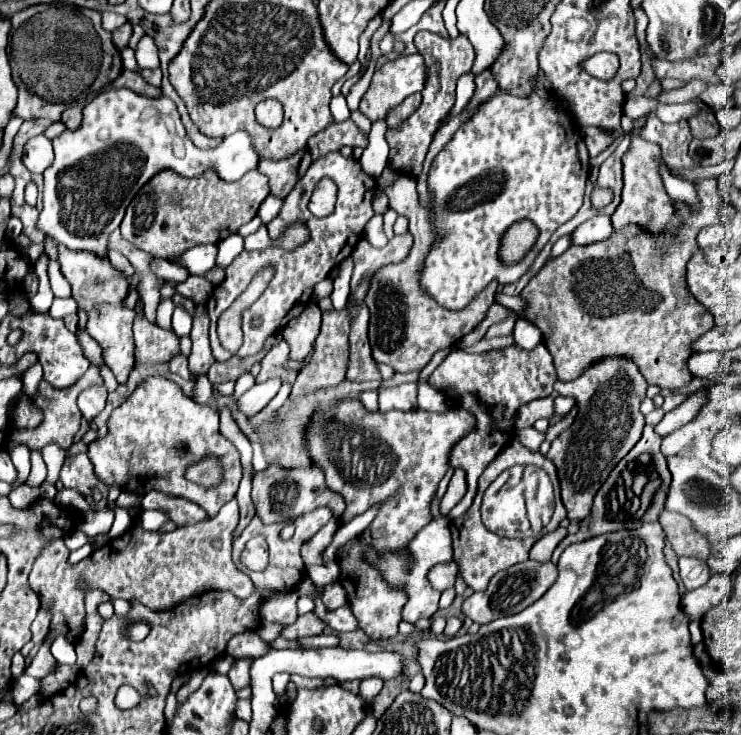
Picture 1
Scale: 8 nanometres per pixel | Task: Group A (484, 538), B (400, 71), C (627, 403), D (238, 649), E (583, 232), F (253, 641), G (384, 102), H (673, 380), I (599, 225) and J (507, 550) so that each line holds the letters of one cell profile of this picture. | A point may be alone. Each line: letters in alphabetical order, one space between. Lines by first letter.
A J
B G
C
D F
E I
H

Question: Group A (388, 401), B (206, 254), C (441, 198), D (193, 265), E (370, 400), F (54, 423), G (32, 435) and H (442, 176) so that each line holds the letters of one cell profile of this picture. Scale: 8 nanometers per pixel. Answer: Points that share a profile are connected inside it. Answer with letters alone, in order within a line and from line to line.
A
B D
C H
E
F G

